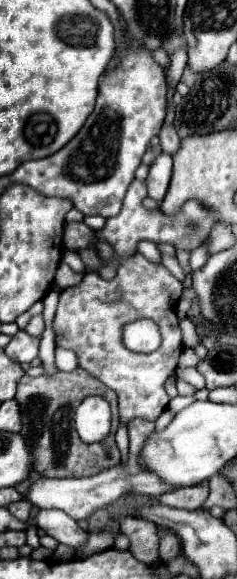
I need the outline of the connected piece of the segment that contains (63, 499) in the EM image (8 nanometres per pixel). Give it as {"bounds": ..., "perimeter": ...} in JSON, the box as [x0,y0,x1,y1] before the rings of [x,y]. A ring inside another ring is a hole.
{"bounds":[24,419,172,519],"perimeter":[[[132,419],[132,423],[128,423],[128,435],[130,435],[130,453],[128,453],[128,461],[120,463],[118,467],[112,467],[108,471],[100,471],[98,475],[84,477],[79,479],[38,479],[32,483],[30,491],[24,495],[28,501],[32,501],[34,505],[38,505],[40,509],[48,507],[48,509],[62,509],[64,513],[68,513],[72,519],[86,519],[90,517],[96,509],[116,501],[120,495],[126,493],[142,493],[142,495],[162,495],[166,491],[170,491],[172,487],[164,485],[156,475],[140,469],[138,465],[138,455],[142,449],[142,443],[146,441],[146,437],[156,429],[154,421],[148,419]]]}

